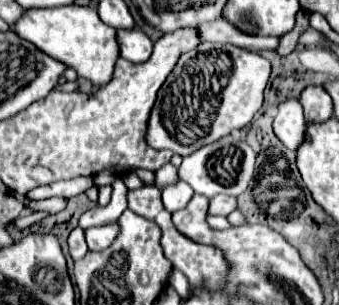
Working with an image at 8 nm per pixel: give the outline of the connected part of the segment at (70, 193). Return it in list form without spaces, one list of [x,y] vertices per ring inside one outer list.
[[[77,177],[77,179],[69,179],[69,181],[57,181],[51,185],[43,185],[33,189],[31,193],[27,193],[25,197],[29,201],[41,201],[41,199],[49,199],[49,197],[75,197],[79,193],[85,193],[91,187],[91,179],[87,177]]]

